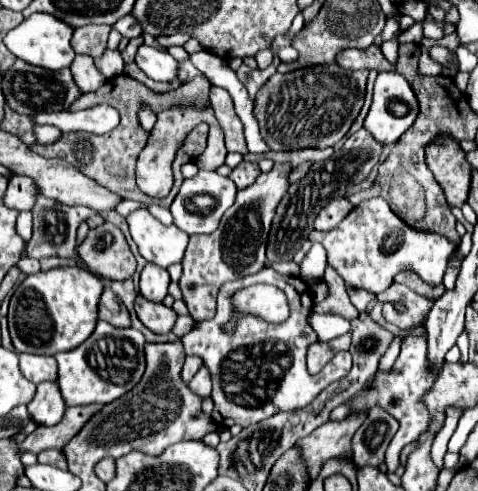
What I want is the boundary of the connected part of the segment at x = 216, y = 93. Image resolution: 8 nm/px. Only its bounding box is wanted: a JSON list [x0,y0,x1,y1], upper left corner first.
[211,86,247,154]

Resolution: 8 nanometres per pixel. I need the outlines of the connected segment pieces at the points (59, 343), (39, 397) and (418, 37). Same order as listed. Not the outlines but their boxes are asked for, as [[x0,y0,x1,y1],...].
[[9,266,101,356],[27,382,65,426],[399,22,424,43]]

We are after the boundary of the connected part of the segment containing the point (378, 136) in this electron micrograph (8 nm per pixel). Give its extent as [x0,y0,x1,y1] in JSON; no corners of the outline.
[363,72,419,146]

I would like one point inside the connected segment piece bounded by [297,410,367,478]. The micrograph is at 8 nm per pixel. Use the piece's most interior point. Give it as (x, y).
(332, 439)

